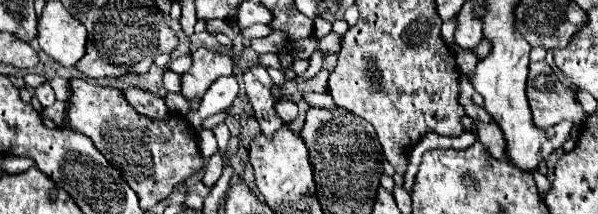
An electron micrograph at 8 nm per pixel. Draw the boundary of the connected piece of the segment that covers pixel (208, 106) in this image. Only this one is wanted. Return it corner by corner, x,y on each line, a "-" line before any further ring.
222,76
222,78
218,78
206,90
200,108
196,112
188,112
186,122
190,124
190,128
194,128
196,132
200,132
202,130
202,122
206,118
210,118
212,114
228,108
234,102
236,94
238,94
238,82
236,82
234,76

